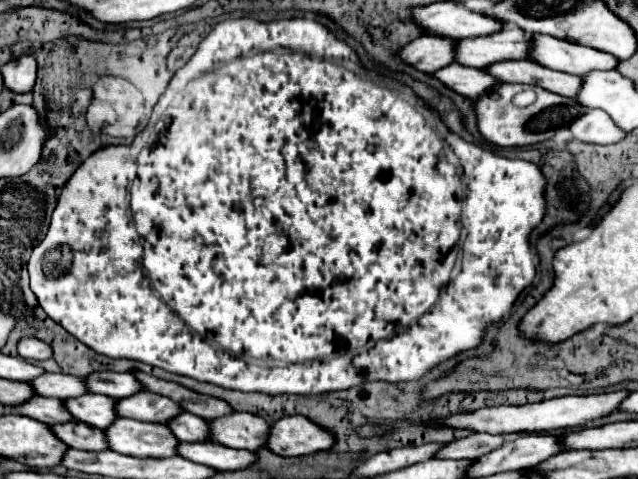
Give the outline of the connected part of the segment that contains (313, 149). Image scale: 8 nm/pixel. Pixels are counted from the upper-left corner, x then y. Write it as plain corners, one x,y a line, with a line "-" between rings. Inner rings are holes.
240,17
218,23
200,43
192,59
176,71
168,89
156,103
148,127
136,135
132,145
110,145
92,153
86,163
78,167
78,173
72,175
70,183
66,183
52,213
50,229
44,241
34,247
28,261
30,289
40,307
70,335
102,355
142,361
224,389
262,391
268,395
318,395
350,389
366,379
390,383
420,379
440,361
476,347
482,339
484,327
504,319
518,293
532,285
536,277
536,259
528,247
528,237
546,211
542,195
546,181
530,161
498,157
490,149
466,143
450,133
440,115
409,87
401,85
399,89
384,89
372,83
370,75
365,75
365,72
357,54
316,21
280,19
260,23
252,17
-
304,101
314,101
314,107
318,109
316,119
302,113
-
456,162
460,162
462,175
458,175
-
460,177
466,185
464,201
-
460,221
468,231
464,239
462,273
450,279
456,261
454,245
460,237
-
210,339
216,339
222,349
218,349
216,343
210,343

